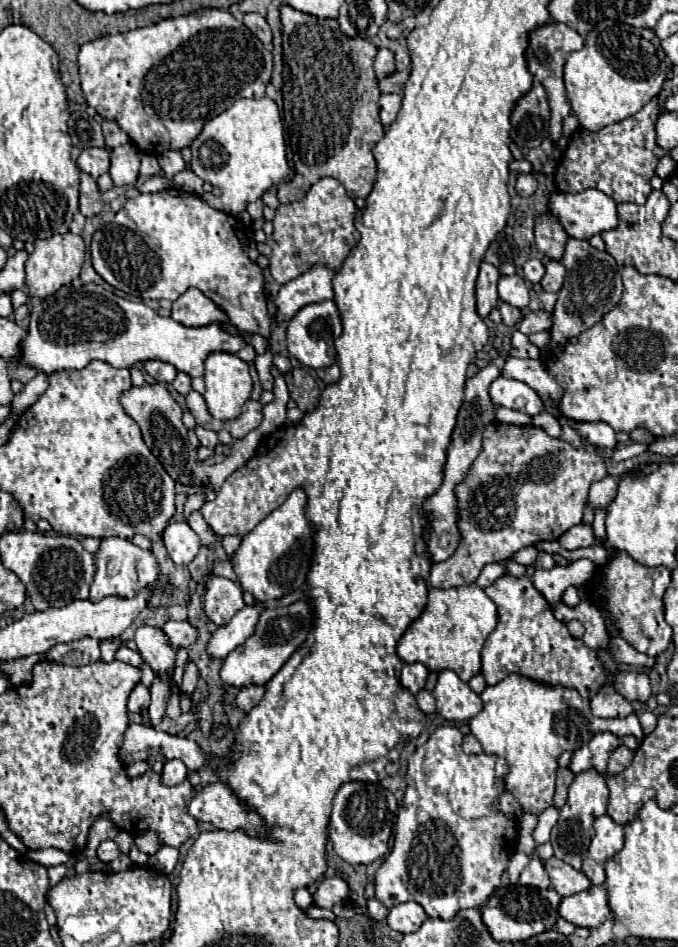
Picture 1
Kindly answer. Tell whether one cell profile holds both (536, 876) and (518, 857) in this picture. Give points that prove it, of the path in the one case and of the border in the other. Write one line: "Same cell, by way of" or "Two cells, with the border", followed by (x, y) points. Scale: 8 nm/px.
Two cells, with the border (519, 884), (520, 875), (522, 874), (522, 871), (526, 868), (526, 865), (530, 862), (530, 856)

